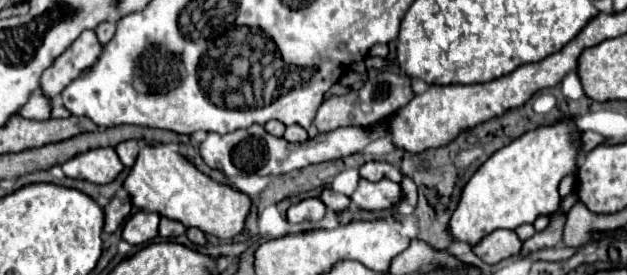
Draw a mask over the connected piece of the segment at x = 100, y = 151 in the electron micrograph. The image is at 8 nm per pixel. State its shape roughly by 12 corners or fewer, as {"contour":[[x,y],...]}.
{"contour":[[93,148],[67,160],[67,178],[107,184],[123,164],[115,148]]}

